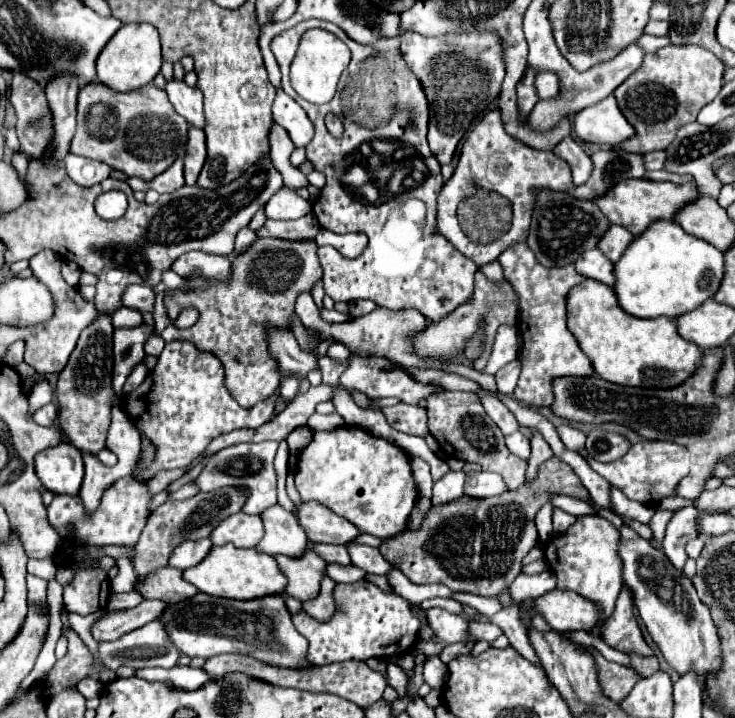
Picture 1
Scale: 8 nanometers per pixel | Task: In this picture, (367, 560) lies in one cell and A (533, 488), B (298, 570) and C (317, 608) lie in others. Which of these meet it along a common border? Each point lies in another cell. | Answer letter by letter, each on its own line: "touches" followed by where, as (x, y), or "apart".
A: touches (385, 558)
B: apart
C: apart

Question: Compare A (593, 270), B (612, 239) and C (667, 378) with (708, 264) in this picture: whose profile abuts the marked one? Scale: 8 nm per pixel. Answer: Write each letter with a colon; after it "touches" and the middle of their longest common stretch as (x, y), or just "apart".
A: touches (613, 275)
B: touches (625, 249)
C: touches (631, 314)

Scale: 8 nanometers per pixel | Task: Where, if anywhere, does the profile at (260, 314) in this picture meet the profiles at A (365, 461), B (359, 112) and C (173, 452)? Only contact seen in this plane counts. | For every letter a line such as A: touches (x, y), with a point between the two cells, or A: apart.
A: apart
B: touches (319, 263)
C: touches (224, 373)

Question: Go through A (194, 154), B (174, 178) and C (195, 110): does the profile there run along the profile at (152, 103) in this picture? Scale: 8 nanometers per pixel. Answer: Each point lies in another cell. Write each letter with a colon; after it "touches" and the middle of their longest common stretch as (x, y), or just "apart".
A: touches (186, 141)
B: touches (159, 174)
C: touches (175, 108)

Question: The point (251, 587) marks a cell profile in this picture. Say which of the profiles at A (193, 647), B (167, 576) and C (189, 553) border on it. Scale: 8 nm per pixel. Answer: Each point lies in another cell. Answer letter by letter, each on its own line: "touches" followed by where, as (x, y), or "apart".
A: touches (237, 598)
B: touches (188, 581)
C: touches (201, 560)

